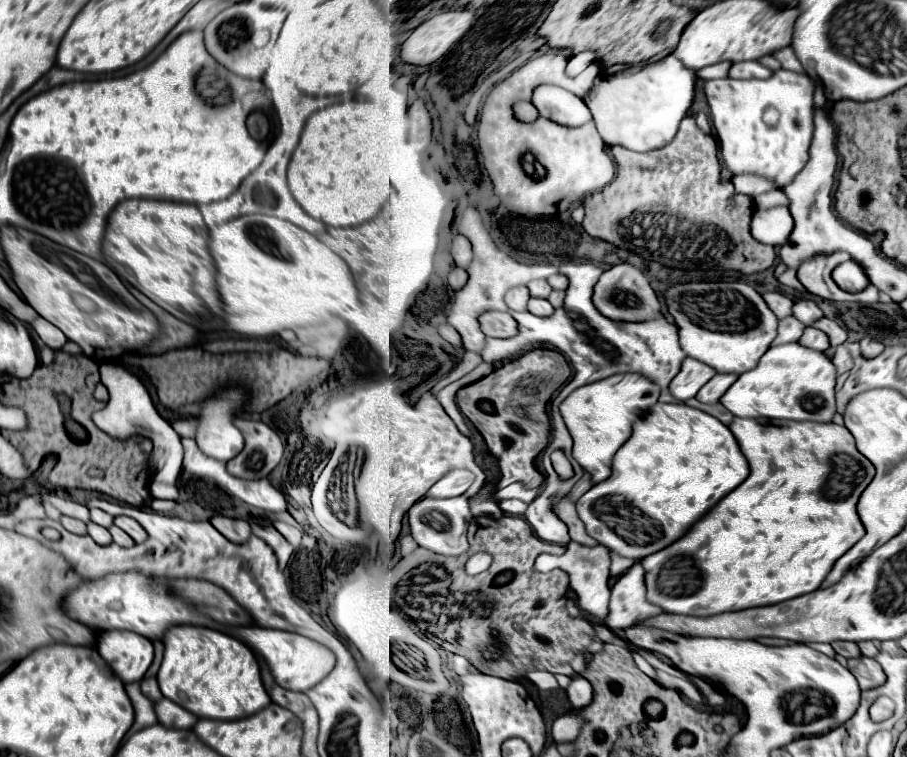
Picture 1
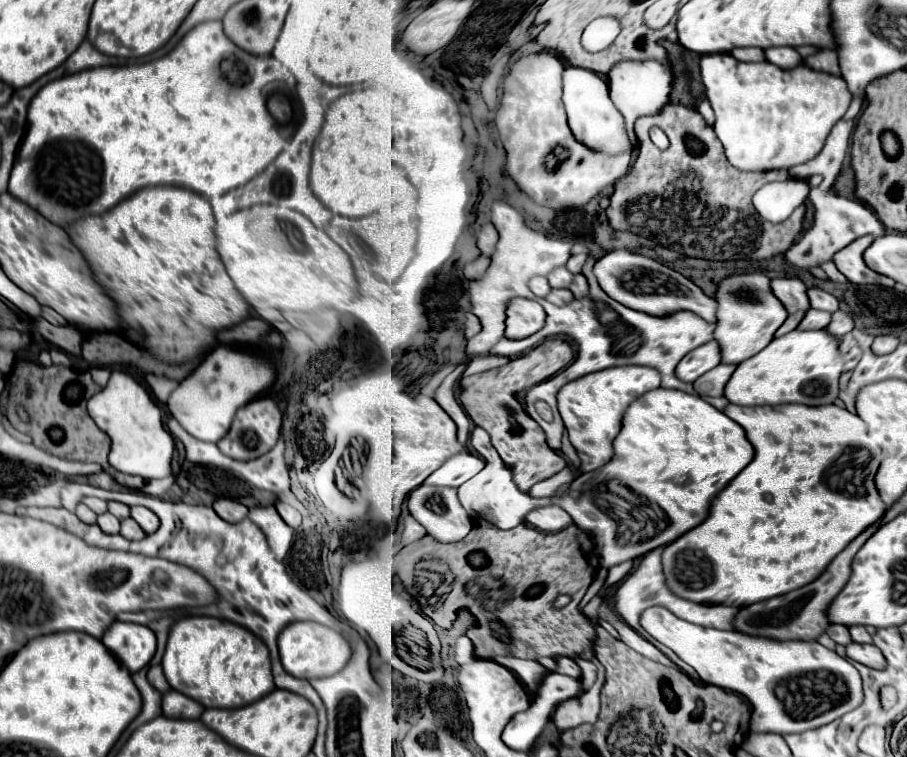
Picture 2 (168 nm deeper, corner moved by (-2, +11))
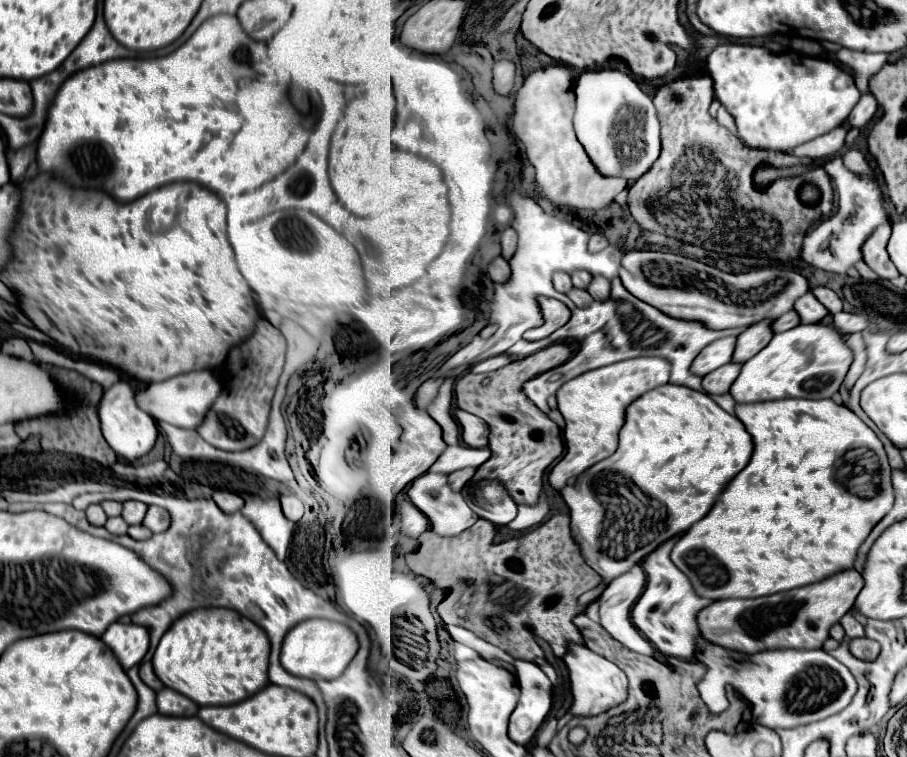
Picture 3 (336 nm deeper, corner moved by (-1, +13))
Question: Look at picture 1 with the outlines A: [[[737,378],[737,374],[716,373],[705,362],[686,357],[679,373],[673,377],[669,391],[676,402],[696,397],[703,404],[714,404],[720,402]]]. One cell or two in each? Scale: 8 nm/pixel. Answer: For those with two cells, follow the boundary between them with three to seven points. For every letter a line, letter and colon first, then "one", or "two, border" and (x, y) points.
A: two, border (716, 374), (704, 385), (695, 396)

